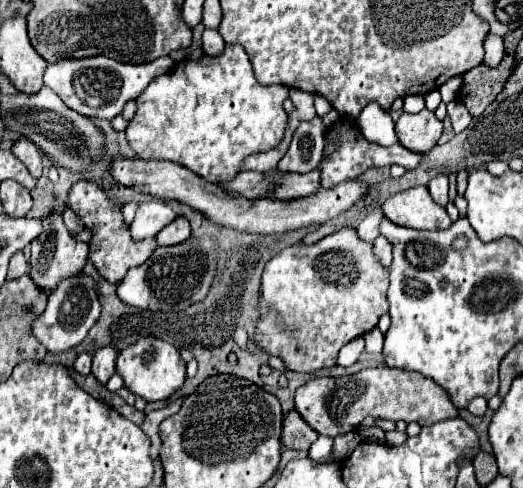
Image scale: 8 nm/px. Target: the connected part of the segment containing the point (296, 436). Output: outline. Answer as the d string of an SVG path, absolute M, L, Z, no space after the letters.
M288 411L282 423L282 443L288 449L308 451L310 445L318 439L318 433L298 415L298 411Z

